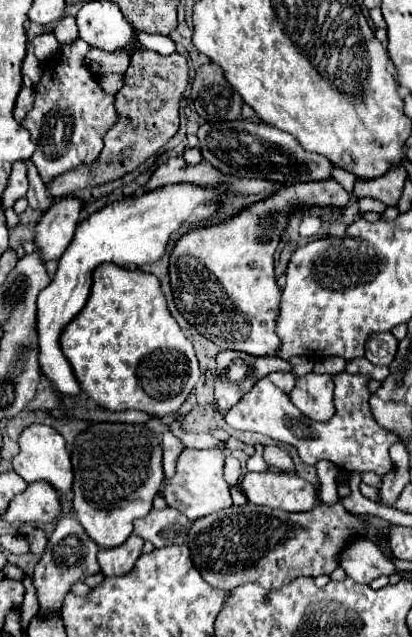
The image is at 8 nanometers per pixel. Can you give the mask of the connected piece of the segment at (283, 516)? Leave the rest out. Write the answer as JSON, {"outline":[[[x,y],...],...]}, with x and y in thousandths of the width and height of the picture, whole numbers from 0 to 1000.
{"outline":[[[600,788],[595,794],[561,794],[546,801],[532,801],[522,807],[507,807],[498,813],[483,813],[468,829],[459,832],[454,857],[464,863],[464,879],[473,892],[488,898],[502,917],[536,926],[561,926],[585,917],[614,914],[643,923],[677,923],[701,914],[711,914],[726,904],[779,904],[803,901],[823,889],[823,870],[867,845],[891,845],[886,832],[891,819],[842,804],[828,788],[813,794],[779,794],[769,791],[750,804],[692,804],[692,801],[658,801],[648,794],[619,794]]]}

